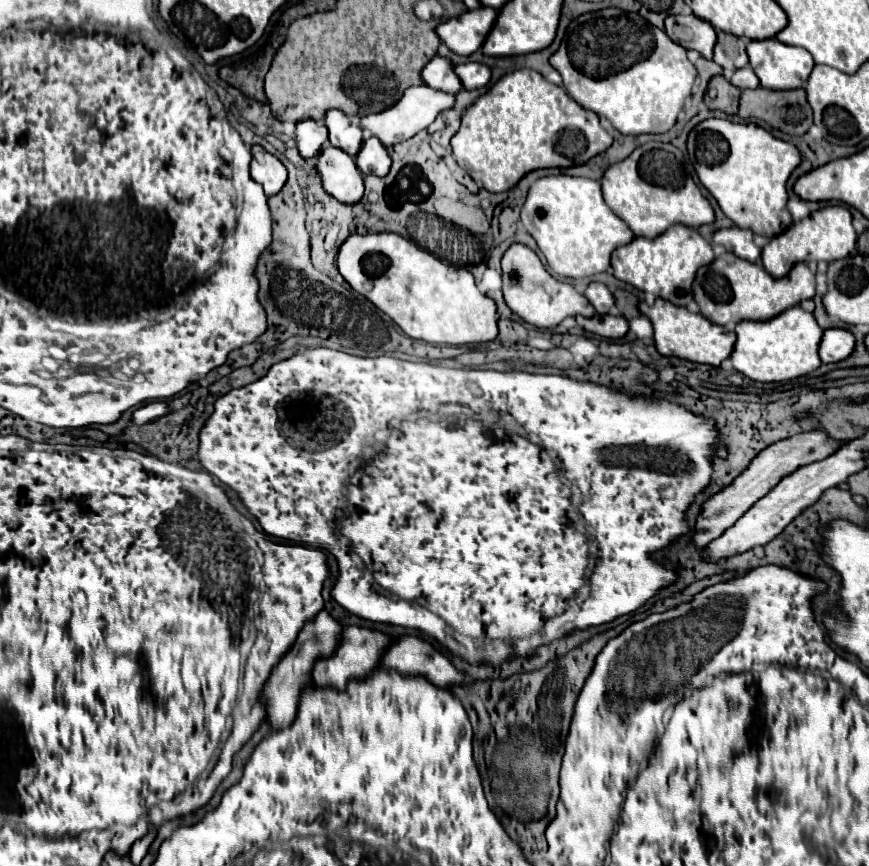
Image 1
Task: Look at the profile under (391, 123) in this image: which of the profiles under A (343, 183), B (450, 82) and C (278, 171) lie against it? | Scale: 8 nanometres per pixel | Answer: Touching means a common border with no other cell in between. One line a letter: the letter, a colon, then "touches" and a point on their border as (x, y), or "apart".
A: apart
B: touches (438, 89)
C: apart

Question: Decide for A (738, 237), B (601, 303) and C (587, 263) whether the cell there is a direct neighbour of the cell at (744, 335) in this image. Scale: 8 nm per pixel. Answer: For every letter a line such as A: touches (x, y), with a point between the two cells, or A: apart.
A: apart
B: apart
C: apart

